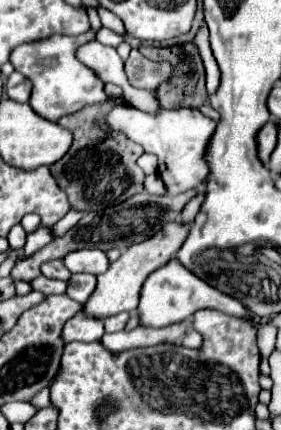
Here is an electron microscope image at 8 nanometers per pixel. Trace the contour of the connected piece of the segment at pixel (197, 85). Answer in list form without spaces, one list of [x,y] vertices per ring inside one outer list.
[[[186,43],[184,45],[174,45],[174,47],[152,47],[152,45],[142,45],[140,51],[148,57],[148,59],[156,59],[156,61],[168,61],[172,65],[172,79],[162,83],[162,87],[156,89],[158,93],[158,101],[164,109],[176,109],[176,107],[198,107],[202,103],[208,103],[208,93],[204,89],[204,63],[200,59],[200,51],[194,43]]]

